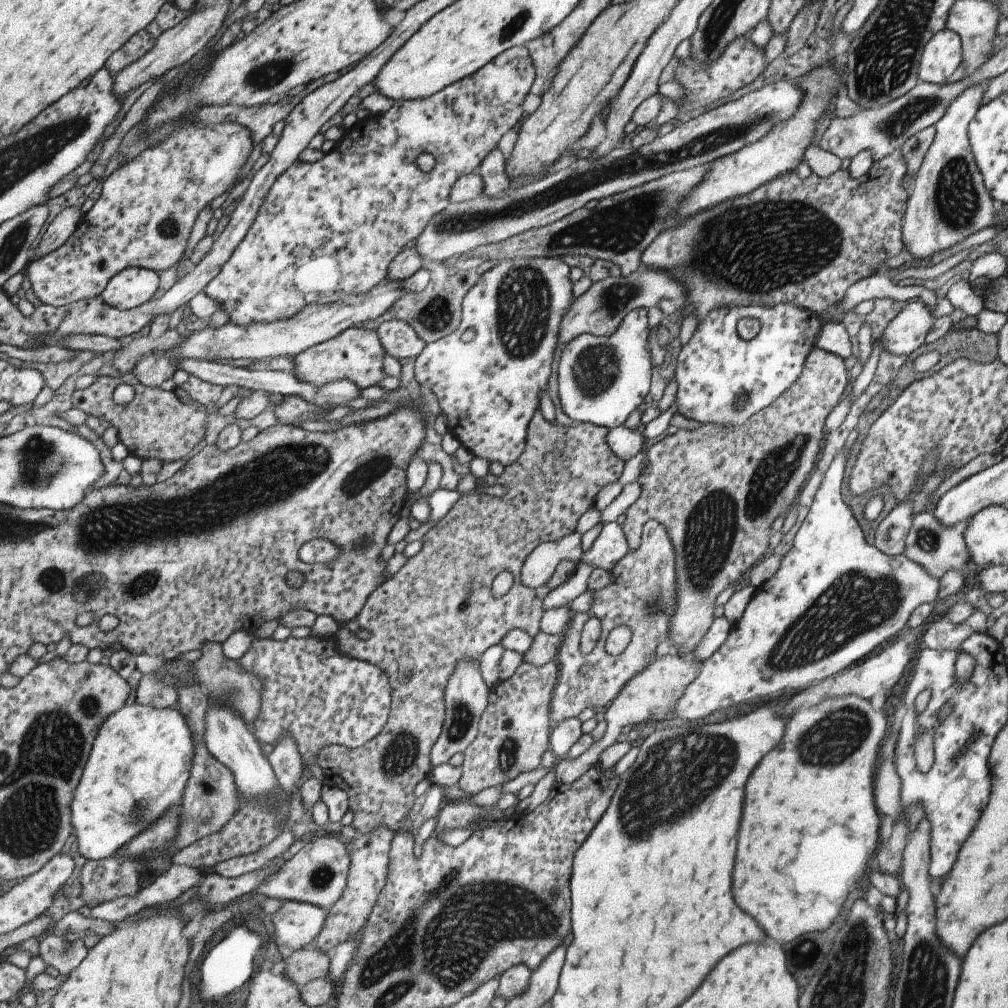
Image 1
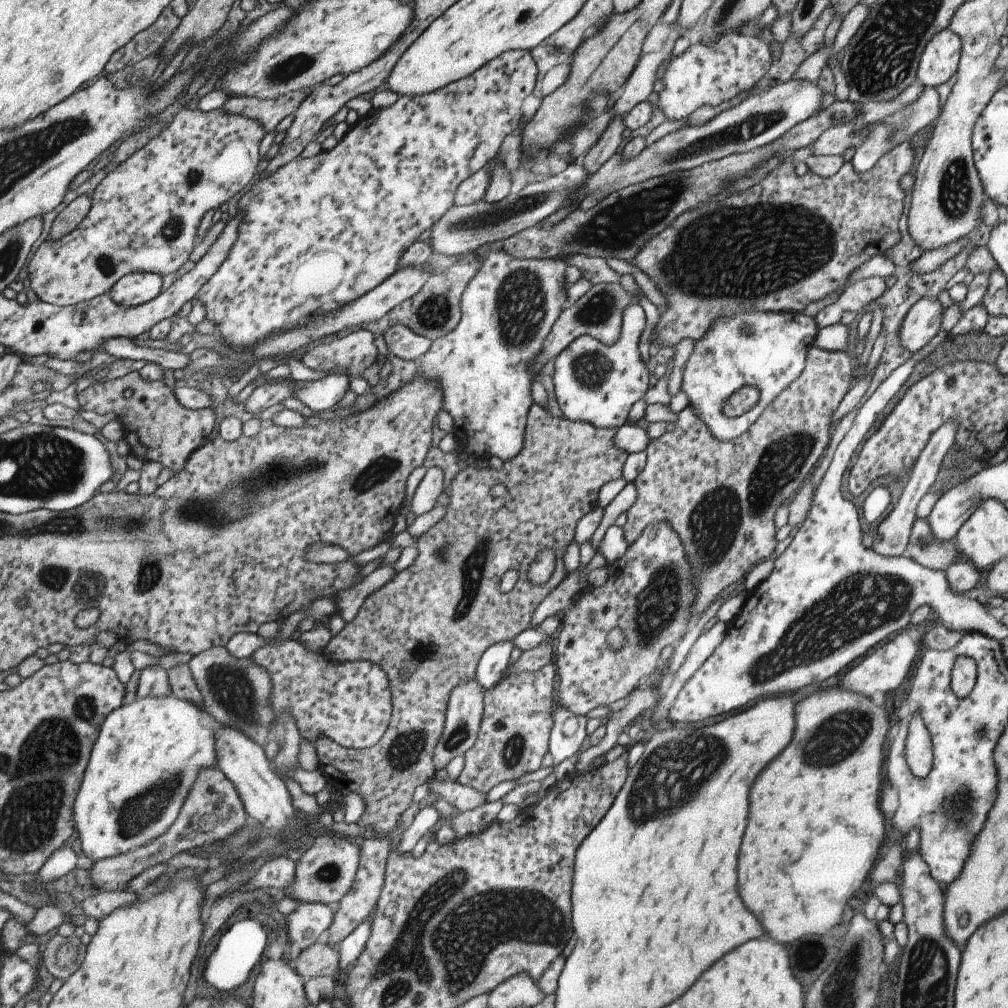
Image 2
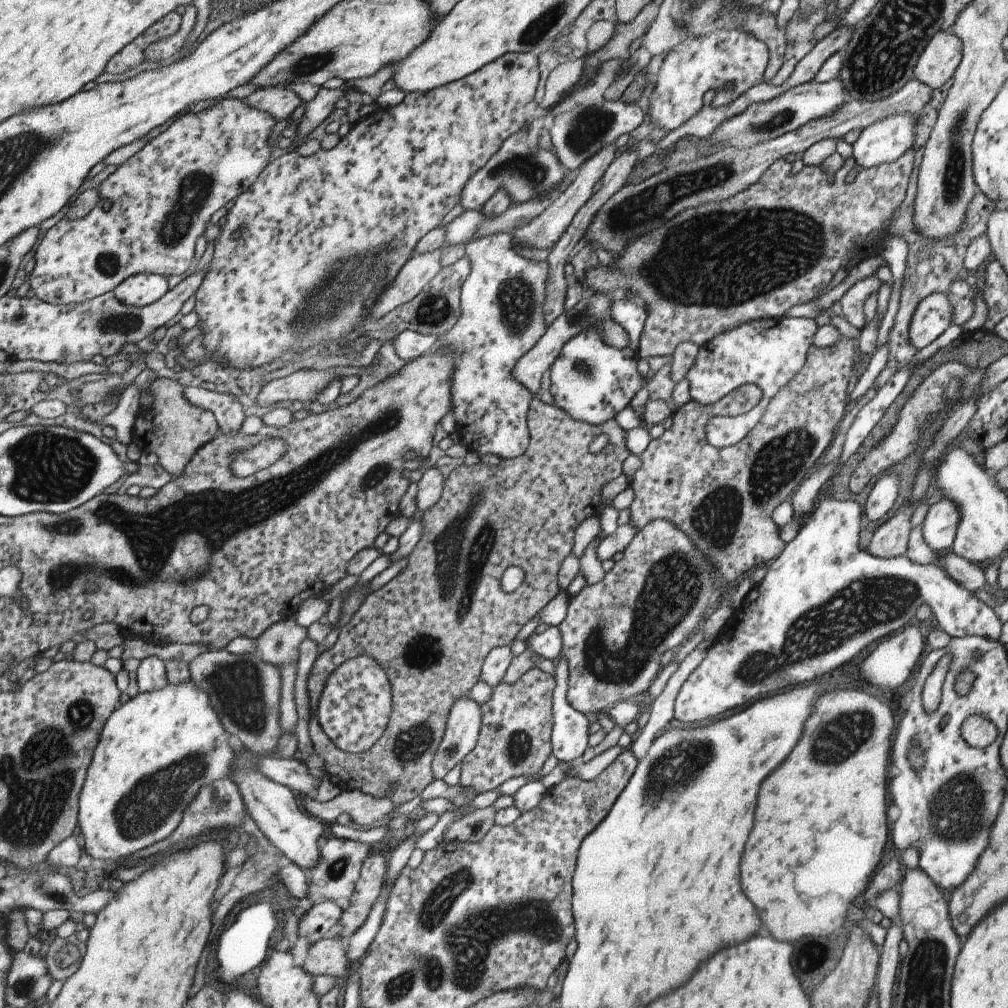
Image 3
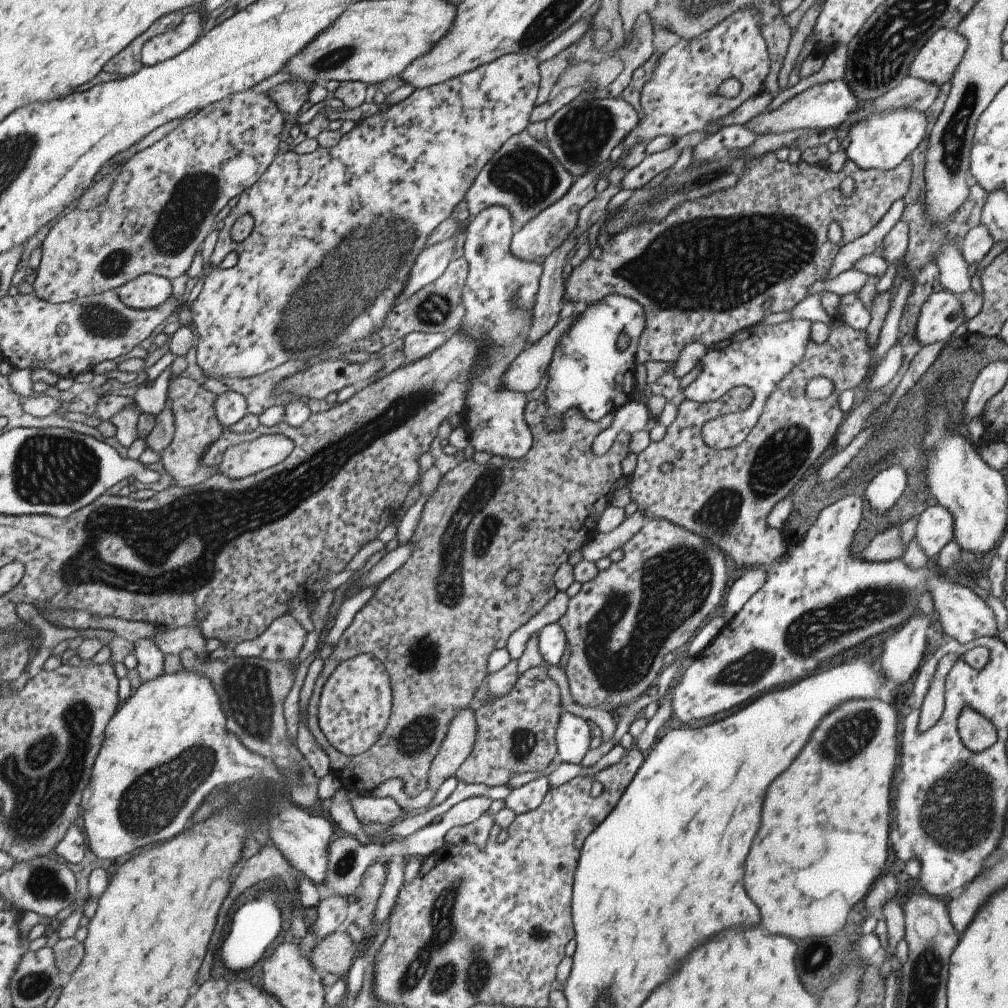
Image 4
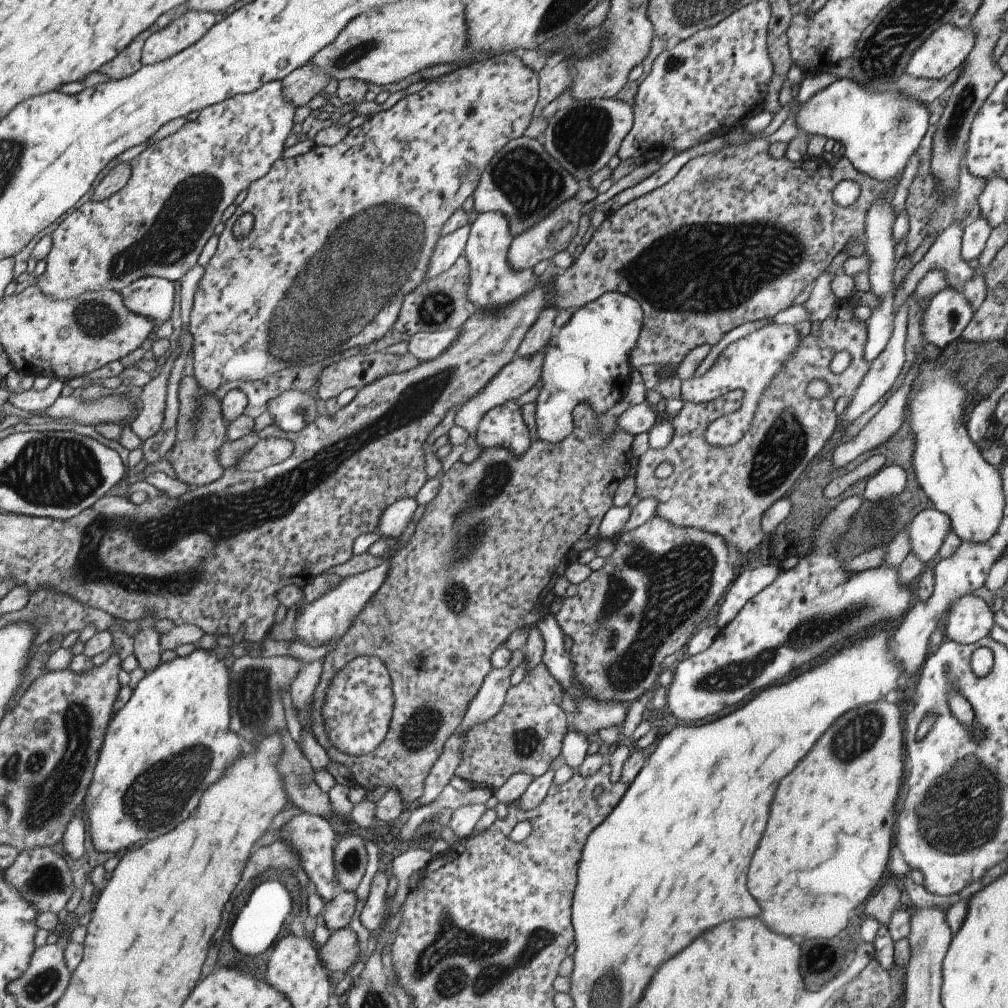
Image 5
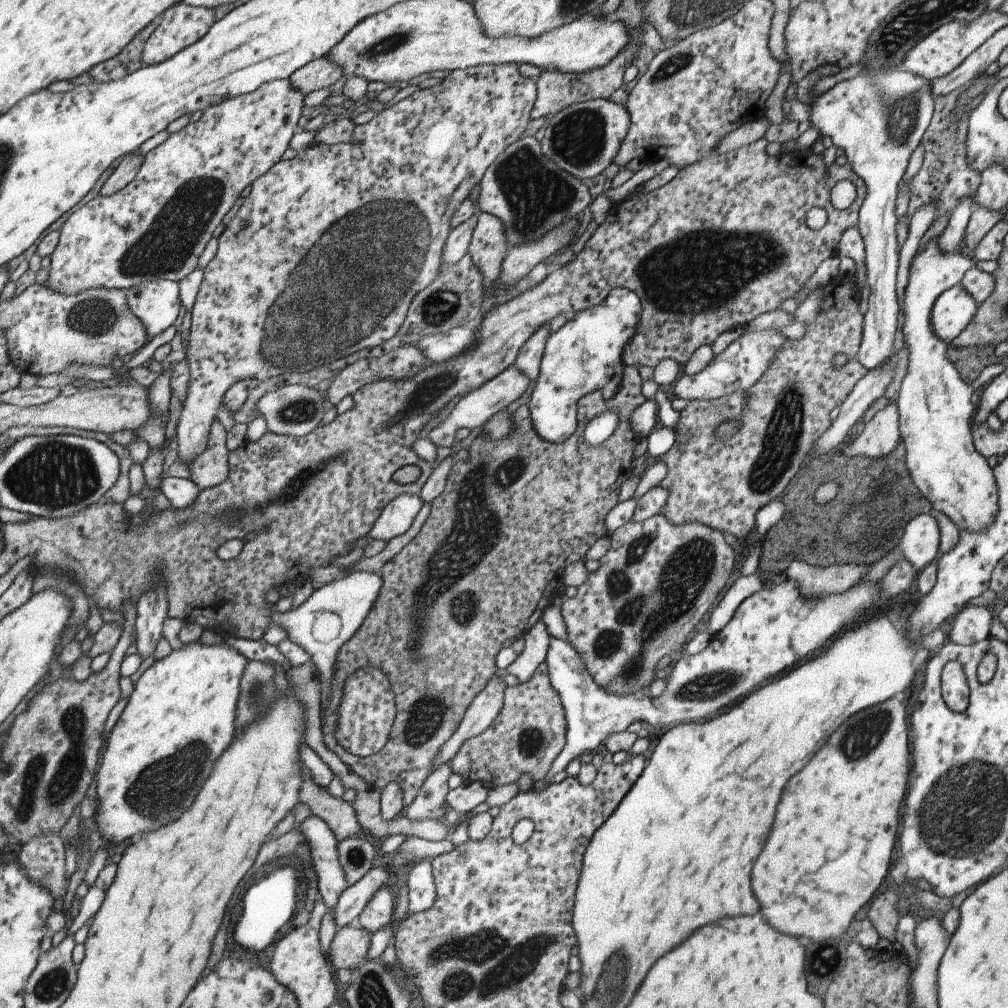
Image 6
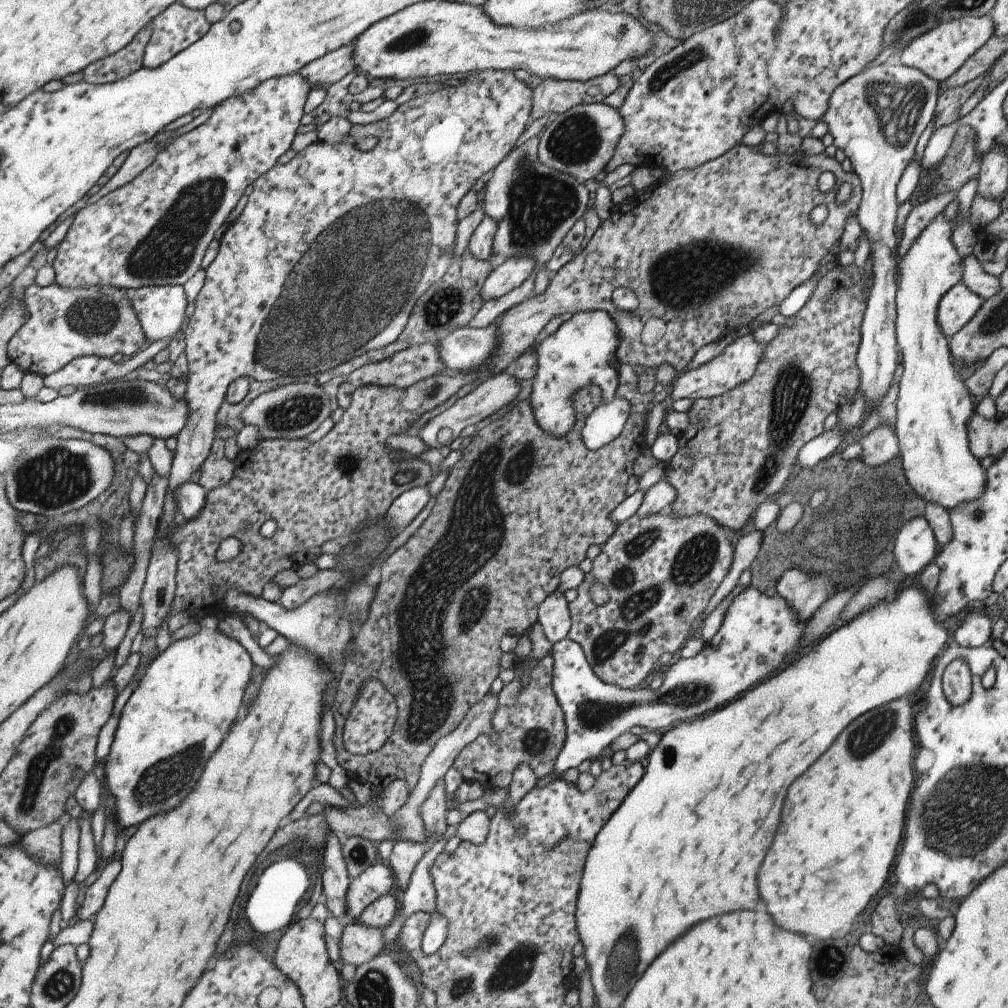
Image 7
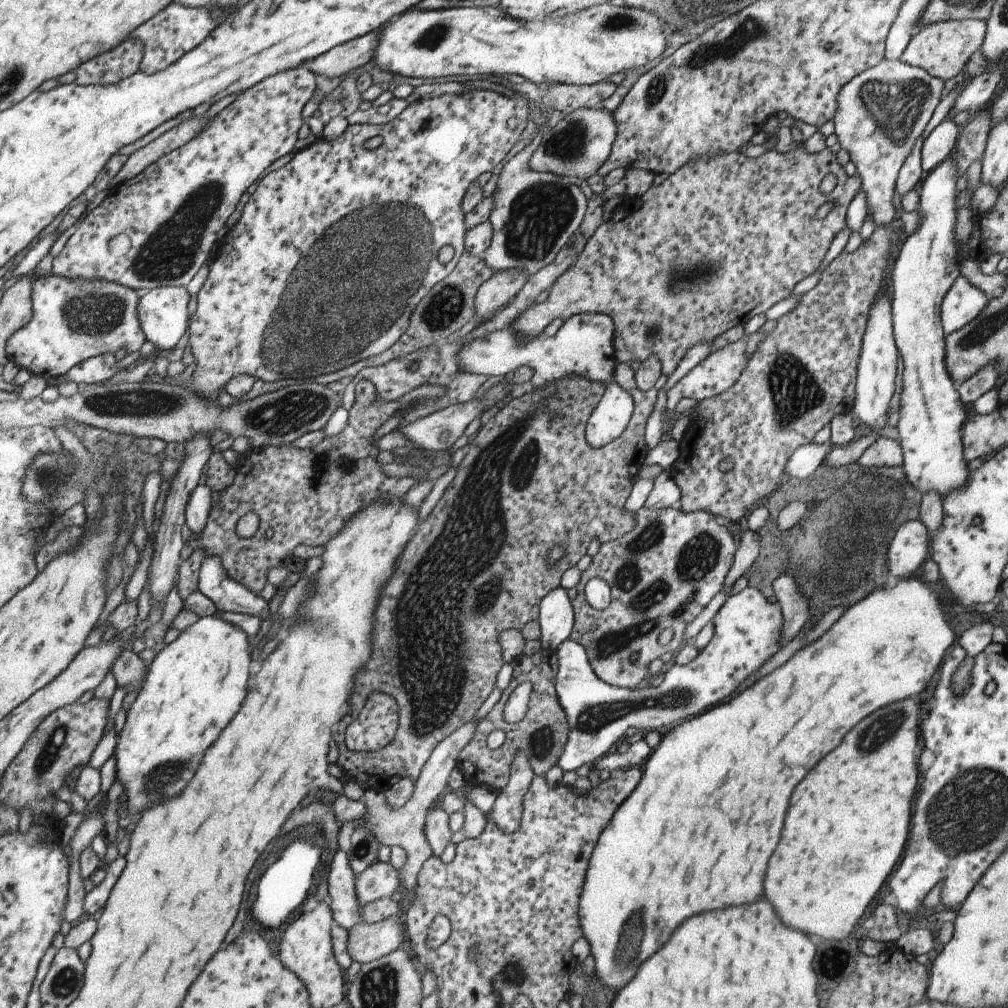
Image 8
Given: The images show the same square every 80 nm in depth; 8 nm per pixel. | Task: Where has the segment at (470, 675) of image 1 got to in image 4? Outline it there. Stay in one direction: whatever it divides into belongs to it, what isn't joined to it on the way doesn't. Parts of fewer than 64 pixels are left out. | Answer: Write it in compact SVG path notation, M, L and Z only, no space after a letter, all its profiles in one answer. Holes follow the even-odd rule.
M472 706L459 709L453 714L445 738L430 762L427 789L437 790L447 778L454 778L454 772L471 752L477 730Z

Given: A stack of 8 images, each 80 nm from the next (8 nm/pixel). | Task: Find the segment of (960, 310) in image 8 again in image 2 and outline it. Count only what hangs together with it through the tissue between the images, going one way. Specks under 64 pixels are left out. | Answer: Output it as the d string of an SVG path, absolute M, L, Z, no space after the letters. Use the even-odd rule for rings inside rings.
M936 297L917 300L901 320L899 346L908 352L917 352L938 334L941 318L943 310Z

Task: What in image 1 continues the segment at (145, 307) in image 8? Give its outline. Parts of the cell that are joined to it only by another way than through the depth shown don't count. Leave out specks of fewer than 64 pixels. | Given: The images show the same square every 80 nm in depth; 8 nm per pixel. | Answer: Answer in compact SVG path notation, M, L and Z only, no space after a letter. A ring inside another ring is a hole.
M129 267L115 275L101 295L107 304L126 311L153 300L160 288L160 273L148 268Z

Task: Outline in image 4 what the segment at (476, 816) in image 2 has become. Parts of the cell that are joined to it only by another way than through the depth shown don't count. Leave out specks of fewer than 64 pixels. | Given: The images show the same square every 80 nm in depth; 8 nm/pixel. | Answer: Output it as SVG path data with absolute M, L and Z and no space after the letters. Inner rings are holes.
M487 812L463 826L453 826L443 835L443 840L439 844L461 844L473 843L481 850L494 820Z

